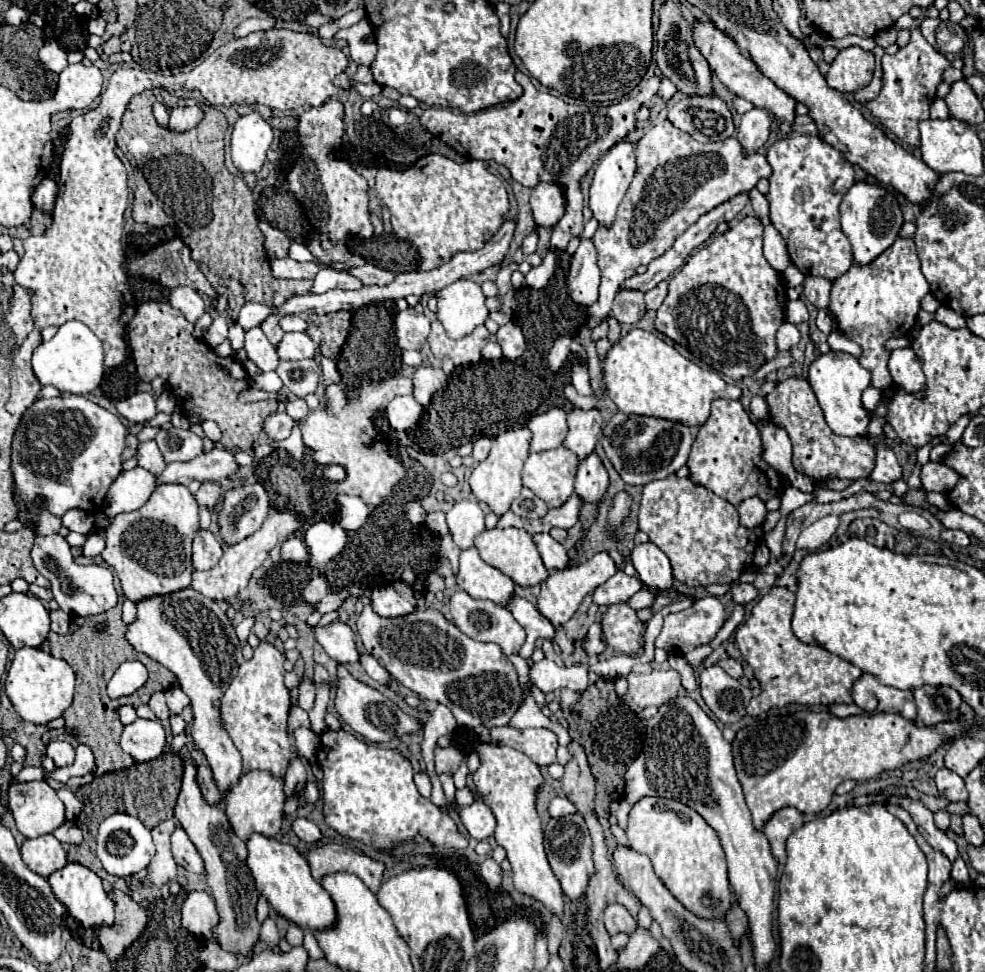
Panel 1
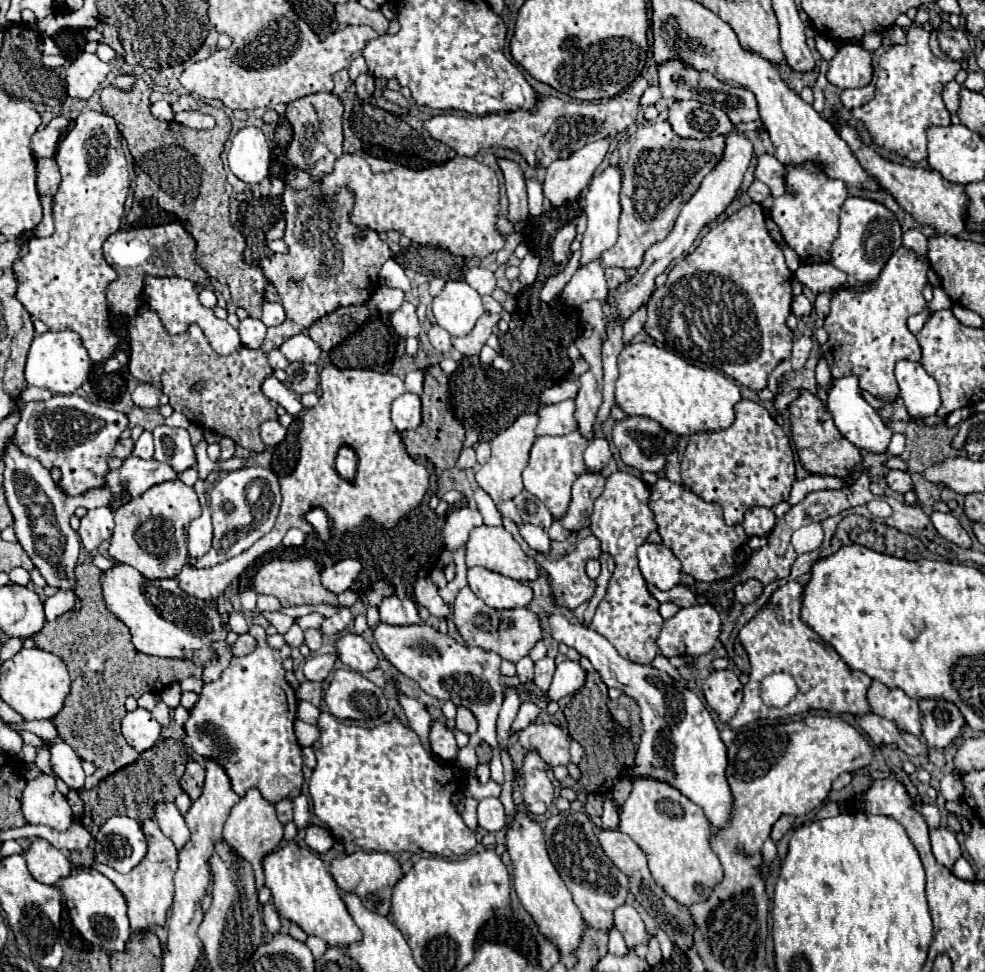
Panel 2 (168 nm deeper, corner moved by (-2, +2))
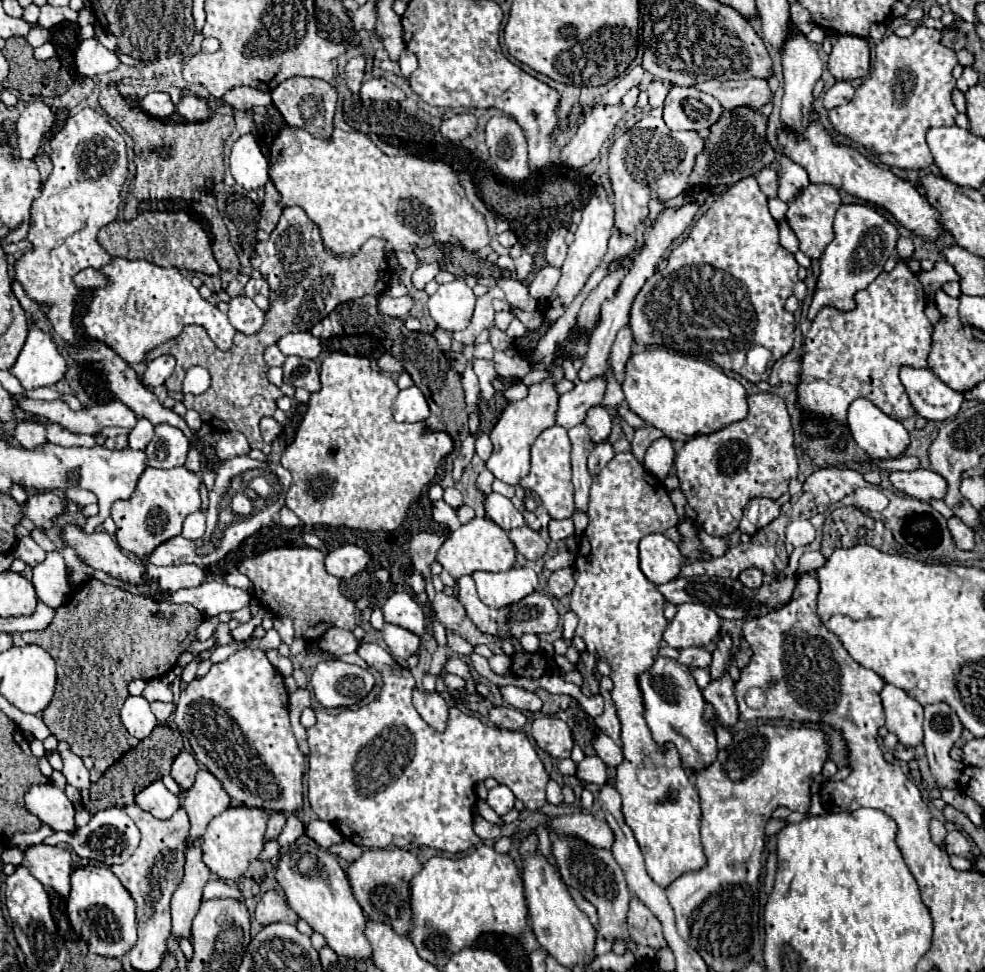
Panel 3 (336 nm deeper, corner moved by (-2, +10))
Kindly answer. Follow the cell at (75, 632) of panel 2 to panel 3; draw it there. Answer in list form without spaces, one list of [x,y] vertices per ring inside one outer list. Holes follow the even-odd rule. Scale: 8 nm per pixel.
[[[83,585],[77,593],[71,595],[71,603],[65,603],[61,607],[57,607],[57,613],[51,621],[51,625],[43,631],[29,631],[29,633],[23,633],[23,641],[25,643],[31,643],[31,645],[39,645],[43,647],[57,663],[57,685],[55,685],[55,695],[53,695],[53,701],[43,709],[43,721],[45,725],[49,727],[49,731],[57,737],[57,741],[65,741],[73,753],[77,753],[79,757],[91,757],[95,767],[91,769],[91,781],[95,783],[121,755],[125,755],[129,749],[133,749],[139,741],[127,733],[127,729],[123,727],[121,723],[121,717],[119,717],[119,711],[121,711],[121,705],[125,703],[127,699],[127,685],[131,679],[137,679],[137,677],[143,677],[143,679],[161,679],[165,673],[169,673],[175,663],[177,663],[177,657],[195,641],[195,629],[201,625],[203,621],[203,615],[199,609],[195,609],[193,605],[175,605],[175,603],[167,603],[167,601],[153,601],[149,597],[139,597],[139,595],[133,595],[125,589],[119,589],[119,587],[111,587],[111,585]]]

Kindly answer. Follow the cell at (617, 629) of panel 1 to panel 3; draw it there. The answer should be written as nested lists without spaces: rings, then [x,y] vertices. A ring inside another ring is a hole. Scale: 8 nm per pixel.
[[[631,451],[617,453],[605,465],[605,469],[601,469],[593,477],[587,515],[589,515],[589,525],[585,533],[581,535],[575,561],[573,561],[575,587],[571,591],[569,609],[579,617],[575,635],[579,635],[585,641],[589,653],[601,657],[601,661],[605,661],[611,667],[609,677],[615,685],[611,691],[611,699],[617,709],[617,717],[621,721],[621,749],[623,749],[623,761],[617,765],[617,777],[615,777],[615,787],[623,797],[621,811],[645,857],[649,877],[657,881],[657,885],[667,887],[671,881],[675,881],[683,873],[701,869],[707,863],[707,859],[705,859],[703,845],[699,839],[701,809],[699,809],[699,795],[697,795],[695,783],[681,767],[681,757],[675,751],[675,745],[669,745],[669,743],[657,745],[643,717],[645,709],[643,709],[643,697],[639,689],[639,675],[651,669],[659,651],[659,643],[663,639],[667,619],[663,615],[665,597],[661,597],[657,587],[643,575],[639,567],[637,545],[649,533],[665,533],[669,527],[675,527],[679,523],[679,517],[675,513],[675,505],[663,481],[647,473]]]

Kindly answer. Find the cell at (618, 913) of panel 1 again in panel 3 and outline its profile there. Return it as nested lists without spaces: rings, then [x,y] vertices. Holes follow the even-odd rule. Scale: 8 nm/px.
[[[633,897],[629,903],[627,925],[635,943],[647,945],[655,951],[667,945],[663,931],[661,931],[661,923],[657,921],[657,917],[653,917],[653,913],[641,901],[637,901],[637,897]]]

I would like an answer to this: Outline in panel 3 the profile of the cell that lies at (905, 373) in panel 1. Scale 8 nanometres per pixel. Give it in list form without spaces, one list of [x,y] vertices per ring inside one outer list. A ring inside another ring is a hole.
[[[903,367],[901,381],[917,415],[929,421],[951,419],[963,403],[963,395],[949,389],[929,369]]]

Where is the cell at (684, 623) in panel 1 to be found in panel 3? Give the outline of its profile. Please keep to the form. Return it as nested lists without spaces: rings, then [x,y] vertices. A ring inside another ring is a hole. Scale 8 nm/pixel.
[[[685,603],[677,607],[677,615],[665,627],[663,639],[673,649],[703,647],[719,635],[721,619],[713,609],[701,603]]]

